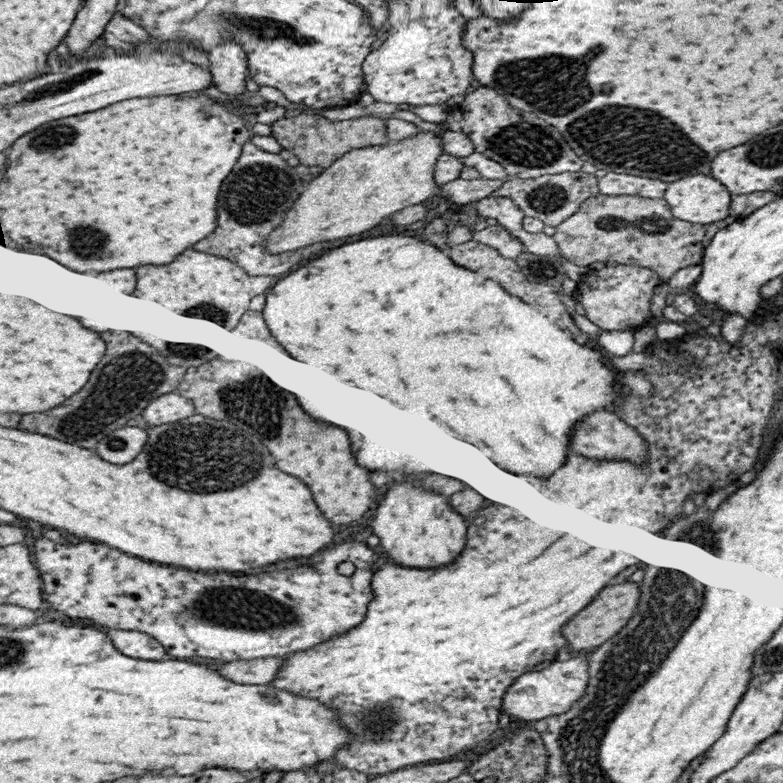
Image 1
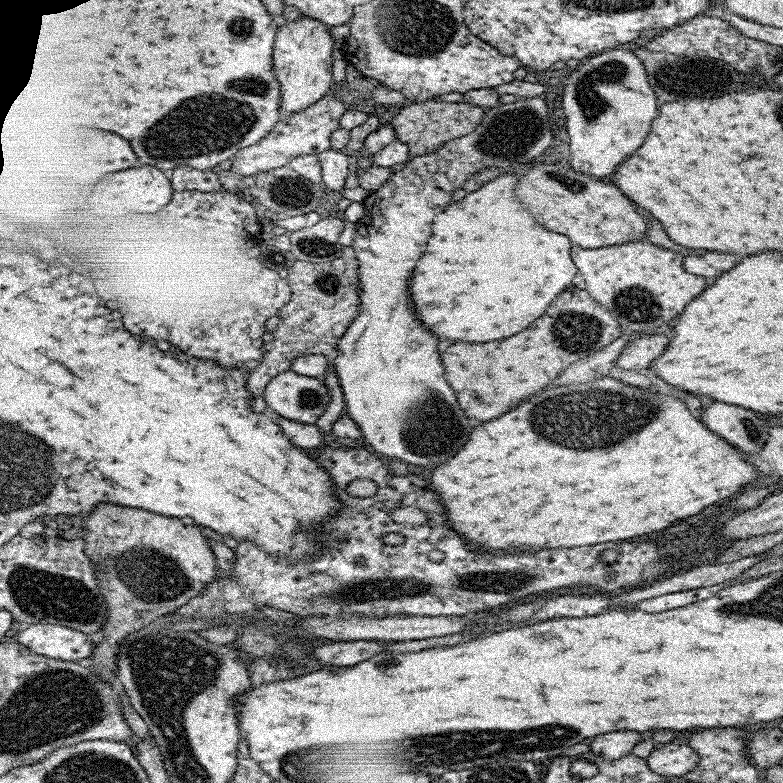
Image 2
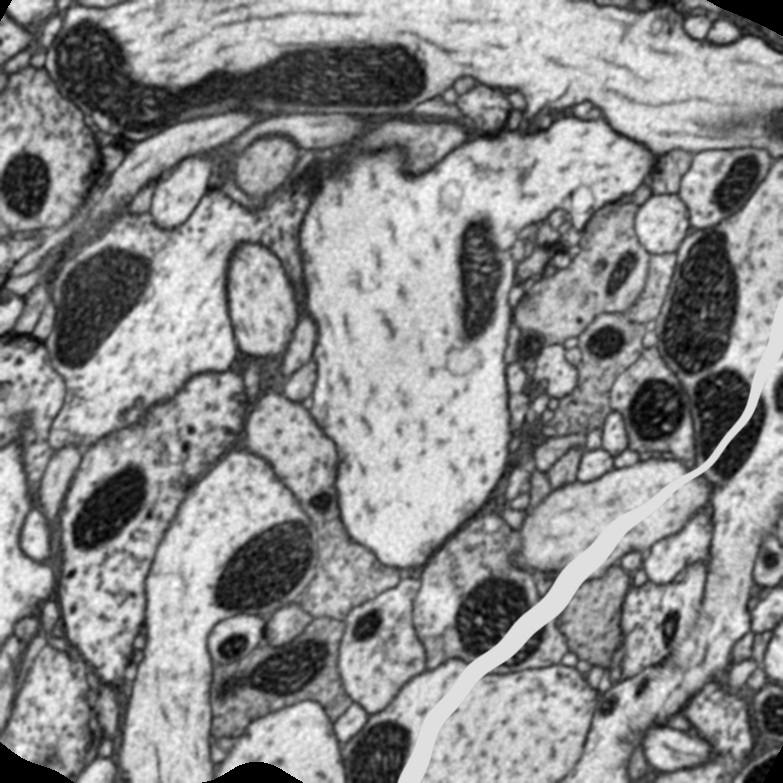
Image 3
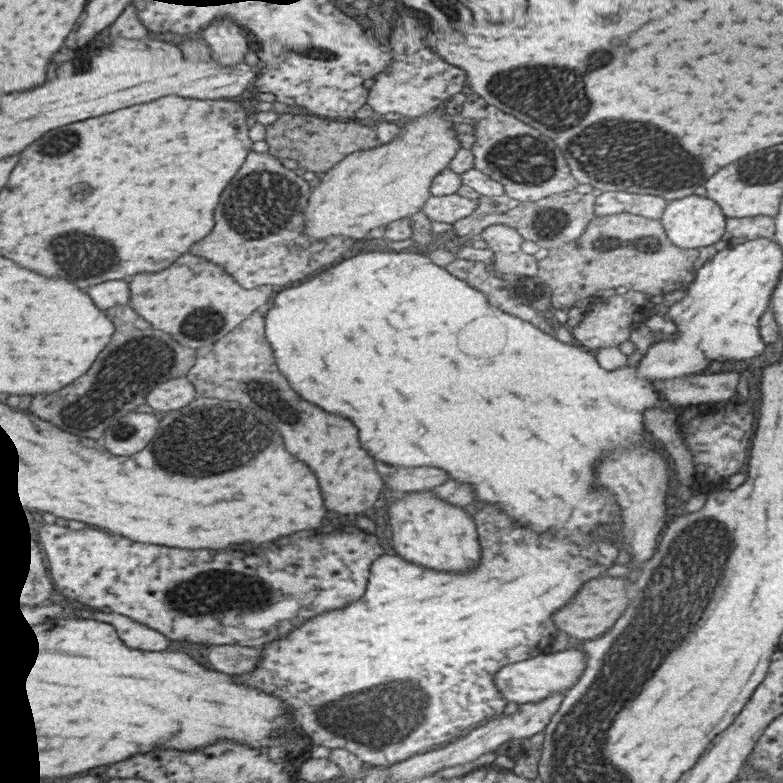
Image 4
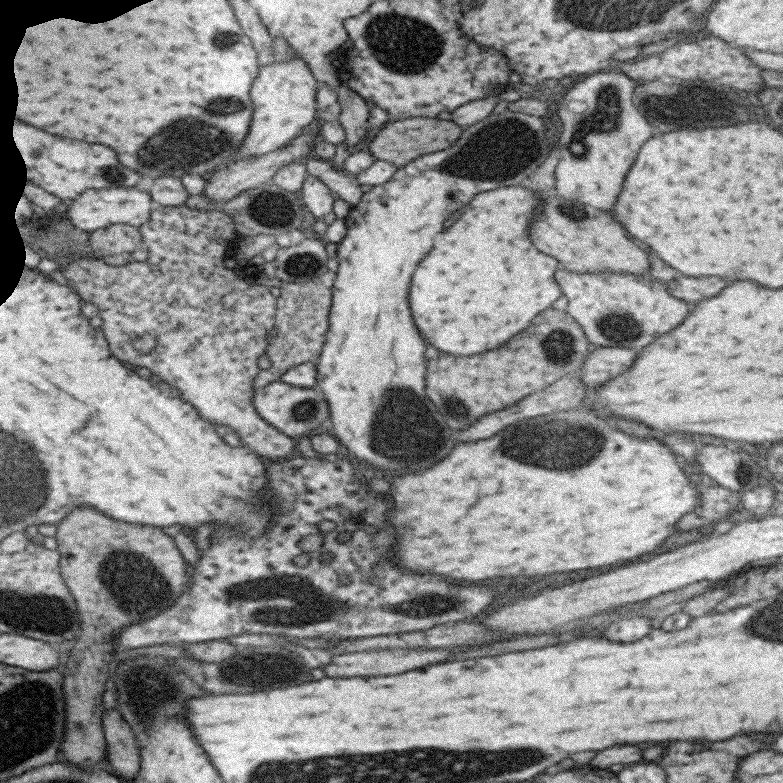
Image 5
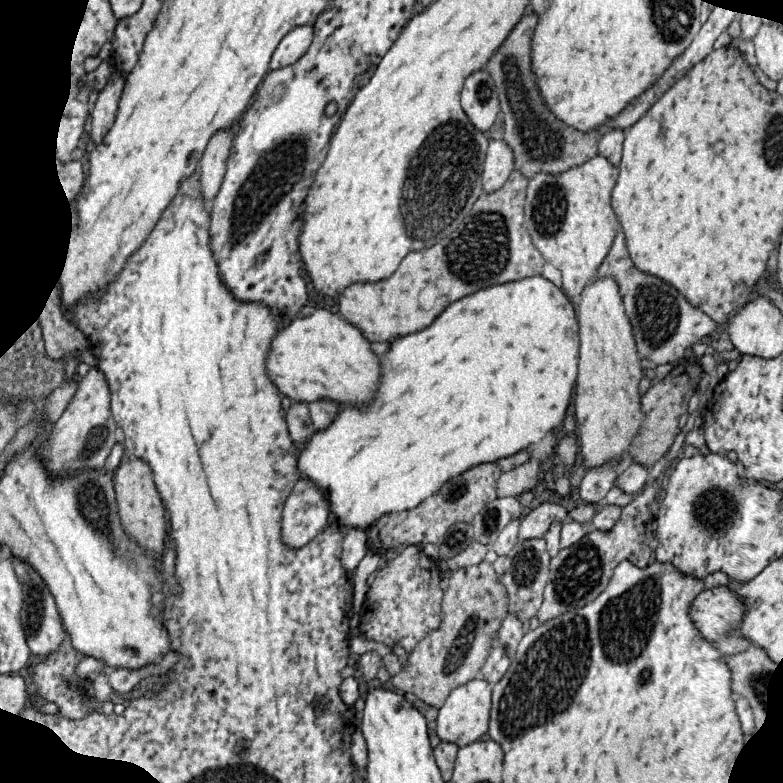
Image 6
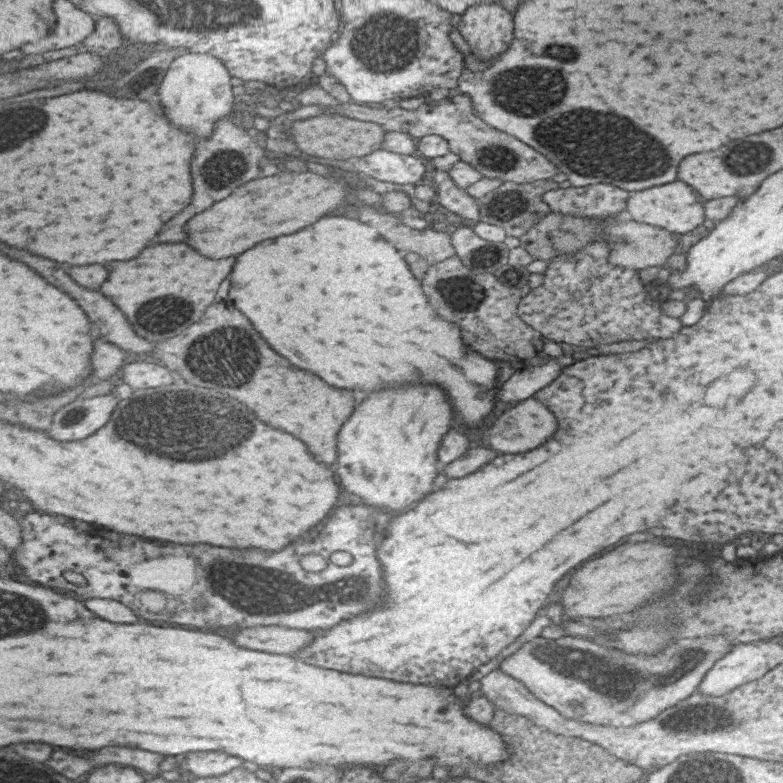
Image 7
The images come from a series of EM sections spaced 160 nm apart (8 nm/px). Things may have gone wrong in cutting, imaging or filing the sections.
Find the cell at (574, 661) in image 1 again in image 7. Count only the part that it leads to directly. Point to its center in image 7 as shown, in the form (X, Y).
(585, 681)

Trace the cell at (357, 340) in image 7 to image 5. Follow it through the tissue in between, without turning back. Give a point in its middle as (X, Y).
(482, 282)

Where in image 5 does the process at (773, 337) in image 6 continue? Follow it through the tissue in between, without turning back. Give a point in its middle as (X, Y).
(599, 131)

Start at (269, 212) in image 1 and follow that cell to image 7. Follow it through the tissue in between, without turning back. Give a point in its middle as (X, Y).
(230, 159)

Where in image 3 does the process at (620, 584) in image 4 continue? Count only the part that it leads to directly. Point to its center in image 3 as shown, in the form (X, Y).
(265, 163)

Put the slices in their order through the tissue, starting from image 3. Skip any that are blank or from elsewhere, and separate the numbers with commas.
3, 4, 1, 6, 7, 2, 5

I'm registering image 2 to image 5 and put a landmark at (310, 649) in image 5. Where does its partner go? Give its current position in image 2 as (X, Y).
(330, 632)

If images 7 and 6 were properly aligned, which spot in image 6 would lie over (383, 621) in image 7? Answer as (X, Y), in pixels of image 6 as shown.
(180, 303)

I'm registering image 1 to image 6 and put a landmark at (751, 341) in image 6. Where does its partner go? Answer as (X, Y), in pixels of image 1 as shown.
(240, 91)

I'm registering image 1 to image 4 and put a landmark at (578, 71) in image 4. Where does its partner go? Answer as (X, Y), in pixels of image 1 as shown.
(581, 57)

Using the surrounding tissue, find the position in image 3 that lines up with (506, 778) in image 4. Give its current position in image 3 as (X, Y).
(85, 154)

